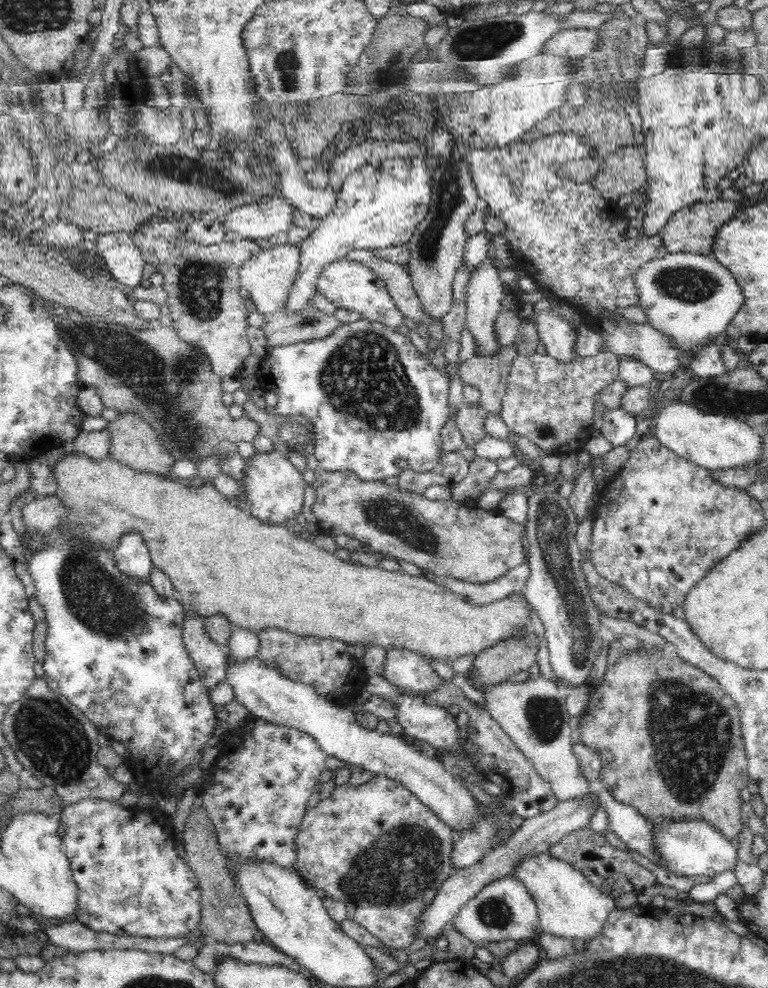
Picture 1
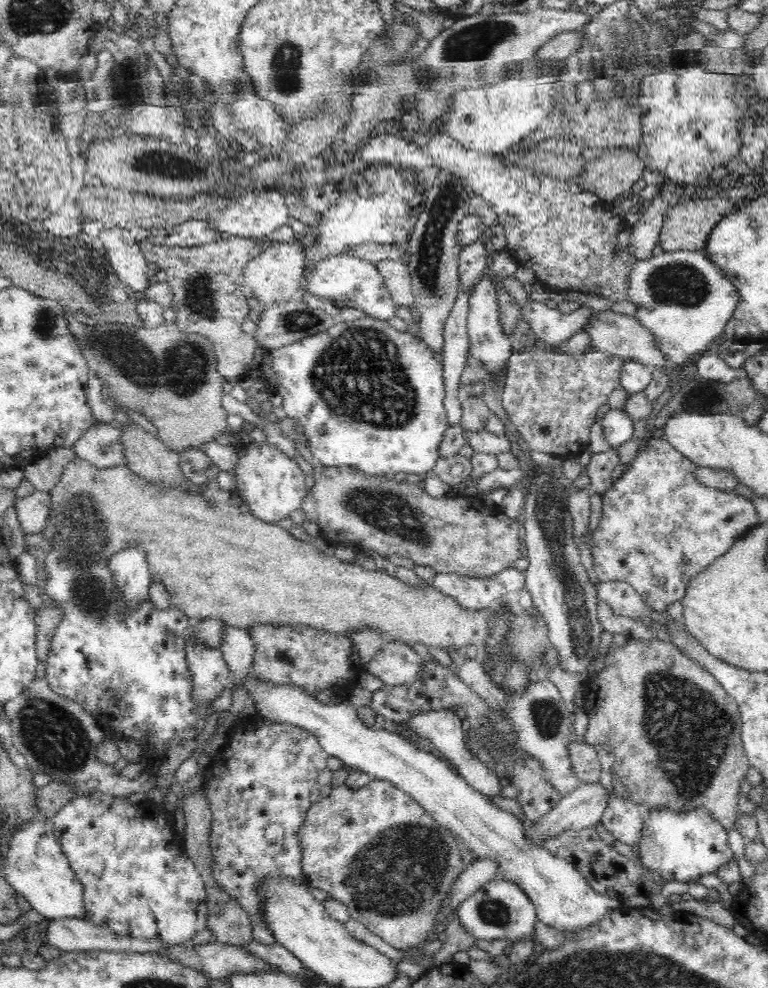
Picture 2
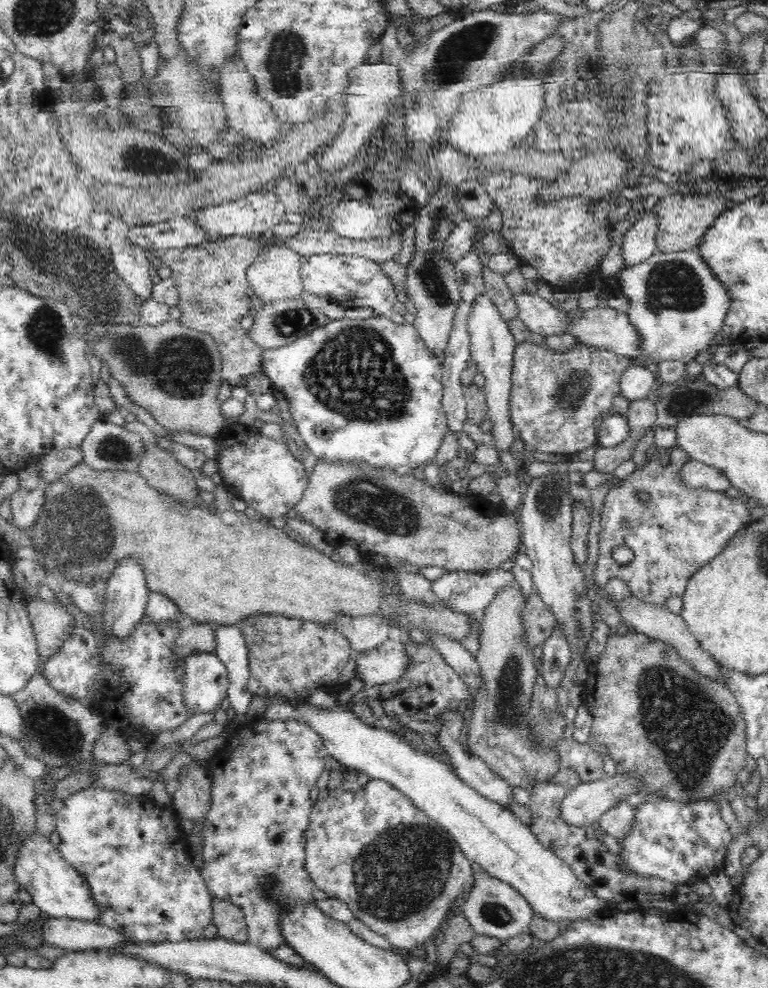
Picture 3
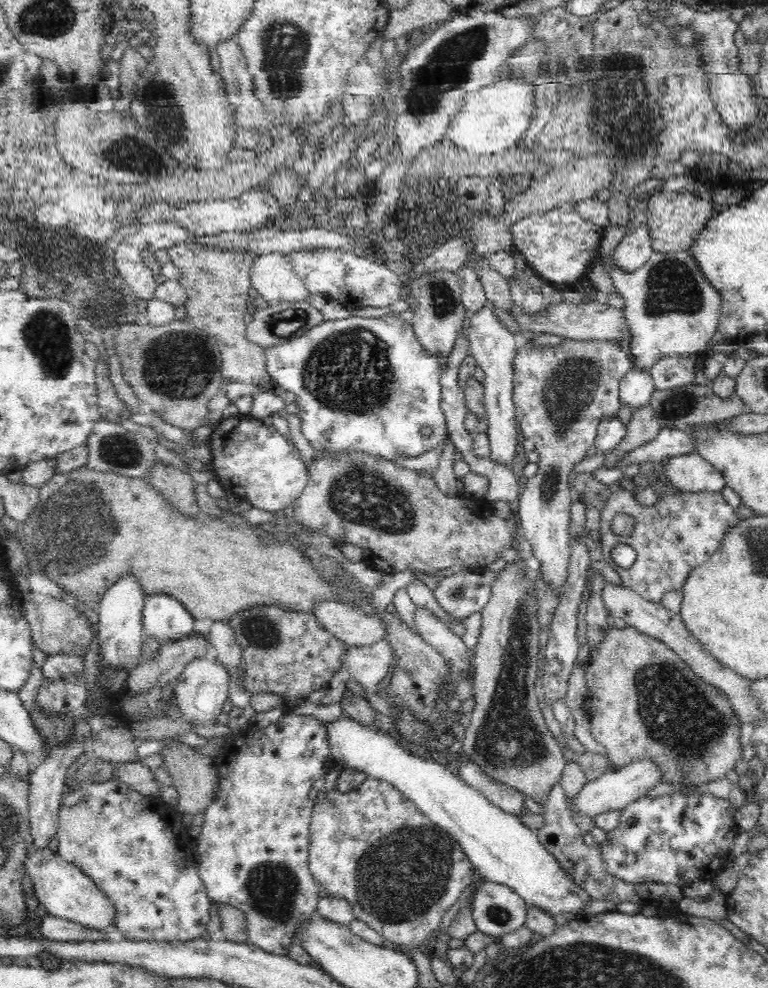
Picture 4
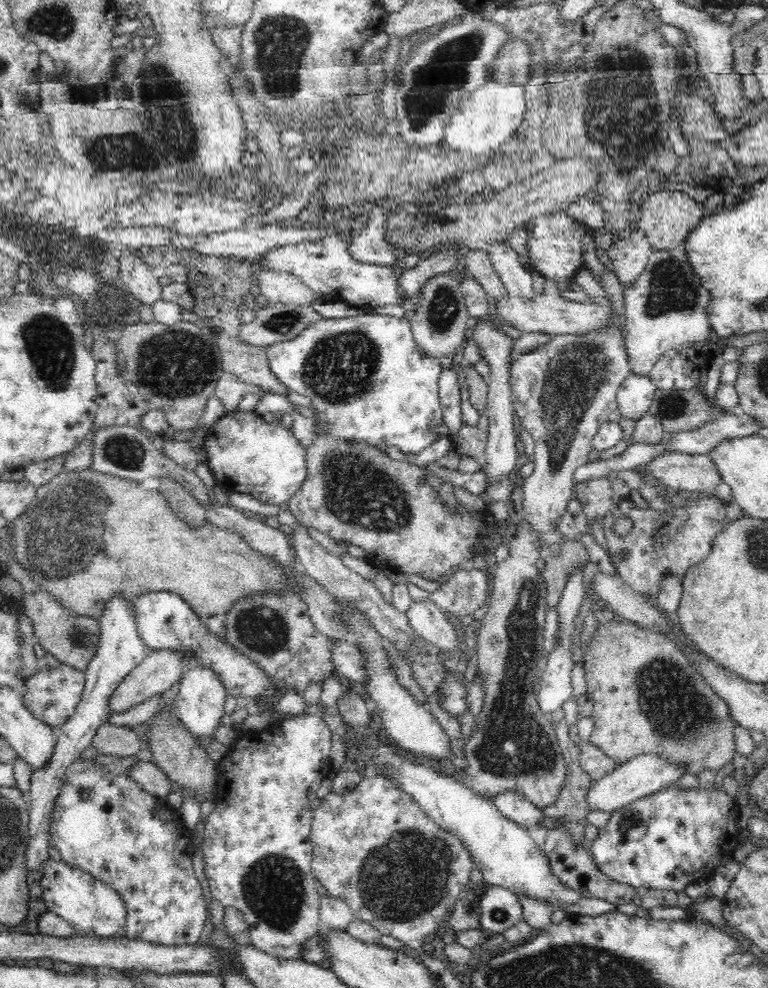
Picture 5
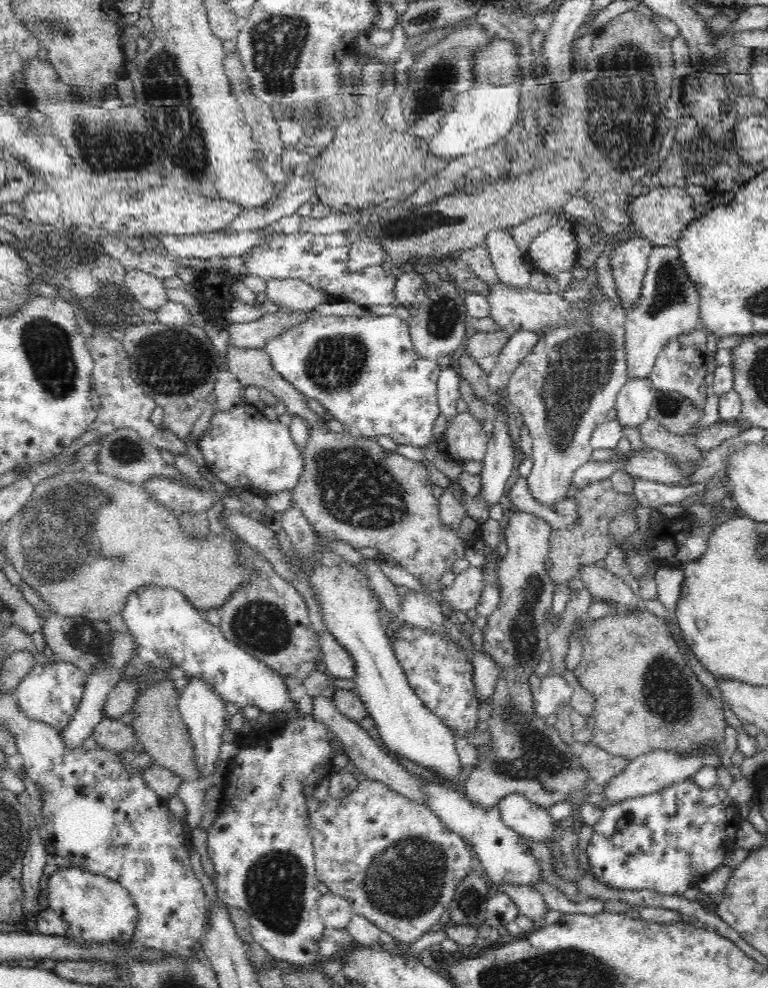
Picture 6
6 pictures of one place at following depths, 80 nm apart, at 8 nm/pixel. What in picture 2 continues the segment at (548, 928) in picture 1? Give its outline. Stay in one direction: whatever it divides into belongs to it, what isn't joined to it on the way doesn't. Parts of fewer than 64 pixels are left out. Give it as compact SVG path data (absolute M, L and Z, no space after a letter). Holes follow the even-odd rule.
M252 668L243 679L243 688L248 694L247 698L254 704L257 715L269 722L302 727L303 730L316 735L321 748L328 752L328 757L336 757L344 764L348 764L348 767L356 766L361 771L367 772L372 779L392 782L400 790L409 794L428 812L428 816L450 831L477 858L495 858L499 862L498 873L500 877L515 882L527 894L537 910L537 920L542 924L554 927L564 934L576 929L587 929L594 923L601 921L610 910L621 906L621 901L618 899L610 898L594 890L571 862L555 857L545 846L541 847L526 841L526 831L521 820L490 803L485 795L474 790L458 772L453 770L449 763L442 762L439 755L433 750L422 752L420 748L412 746L397 732L386 729L380 731L367 727L357 716L358 709L352 704L323 704L318 701L316 695L308 693L302 687L287 686L286 684L279 686L276 683L258 679Z

